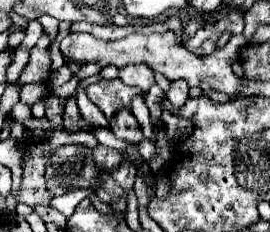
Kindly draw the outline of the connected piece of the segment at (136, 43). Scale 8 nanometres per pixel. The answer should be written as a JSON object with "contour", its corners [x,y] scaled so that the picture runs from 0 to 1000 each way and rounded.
{"contour":[[[619,129],[604,147],[478,147],[448,172],[359,172],[344,147],[307,147],[307,138],[259,142],[222,185],[226,233],[241,241],[241,259],[270,259],[293,267],[300,284],[359,267],[367,284],[433,284],[433,293],[463,293],[478,276],[544,276],[552,293],[567,293],[574,310],[596,310],[611,336],[626,345],[685,345],[707,379],[715,371],[744,371],[752,397],[767,388],[811,388],[833,397],[856,431],[885,422],[885,397],[900,379],[900,336],[885,336],[863,302],[856,276],[885,250],[885,216],[893,198],[915,190],[915,164],[900,147],[856,147],[848,138],[848,181],[796,216],[774,241],[715,241],[670,181],[656,181],[656,147]]]}

